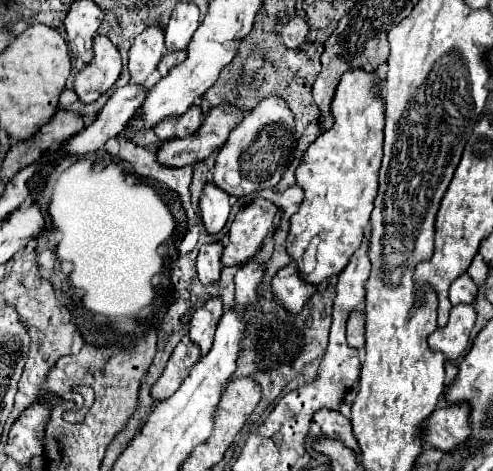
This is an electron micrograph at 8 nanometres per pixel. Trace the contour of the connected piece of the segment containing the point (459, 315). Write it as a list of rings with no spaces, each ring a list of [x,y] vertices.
[[[455,305],[449,315],[449,323],[443,329],[437,329],[429,335],[431,351],[441,351],[447,361],[455,361],[469,343],[469,331],[475,325],[473,305]]]

